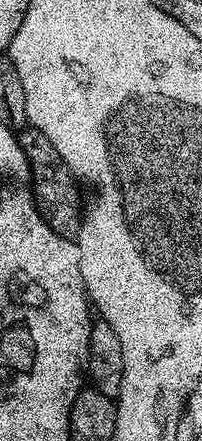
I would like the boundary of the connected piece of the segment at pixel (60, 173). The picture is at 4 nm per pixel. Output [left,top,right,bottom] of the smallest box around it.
[18,127,85,238]

